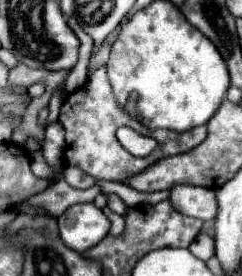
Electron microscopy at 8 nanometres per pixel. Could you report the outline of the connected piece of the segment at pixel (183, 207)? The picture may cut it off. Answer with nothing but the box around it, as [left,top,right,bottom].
[170,185,218,219]

